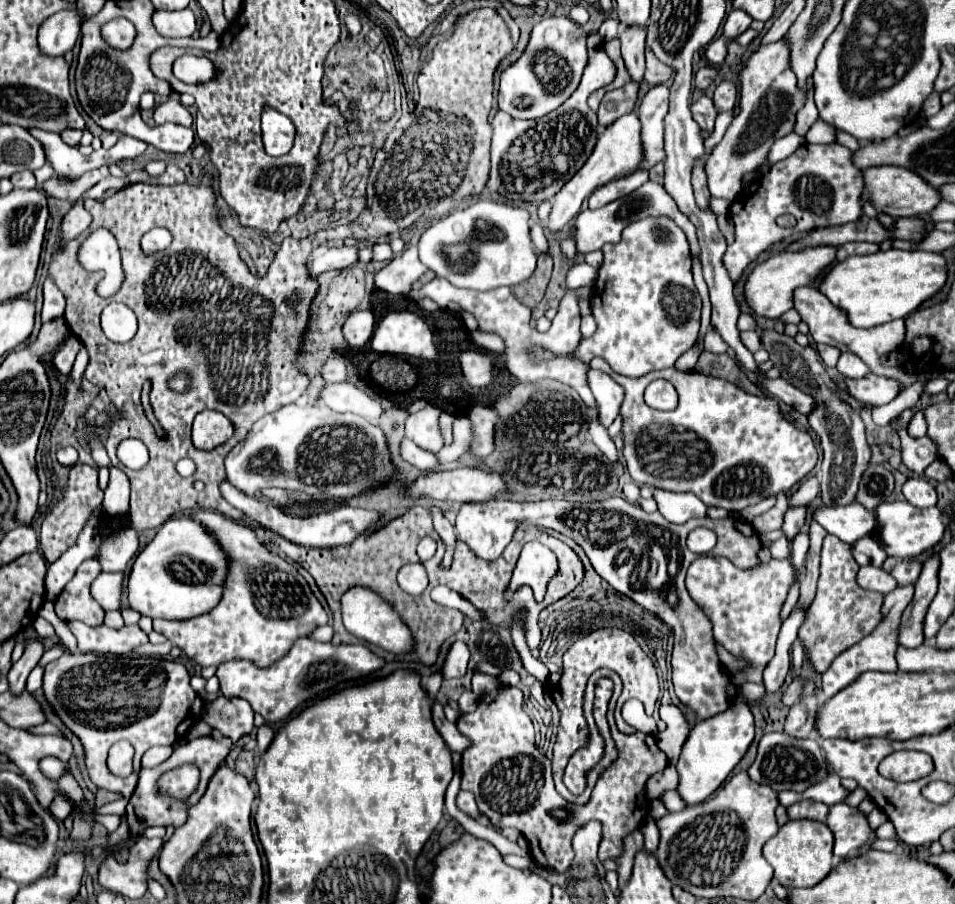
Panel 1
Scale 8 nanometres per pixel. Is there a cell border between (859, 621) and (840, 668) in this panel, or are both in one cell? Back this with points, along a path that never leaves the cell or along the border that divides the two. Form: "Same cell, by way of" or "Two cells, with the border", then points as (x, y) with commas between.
Two cells, with the border (823, 674), (829, 669), (837, 655), (840, 655), (849, 647), (860, 643), (865, 637), (873, 634), (873, 631), (883, 621), (883, 607)

